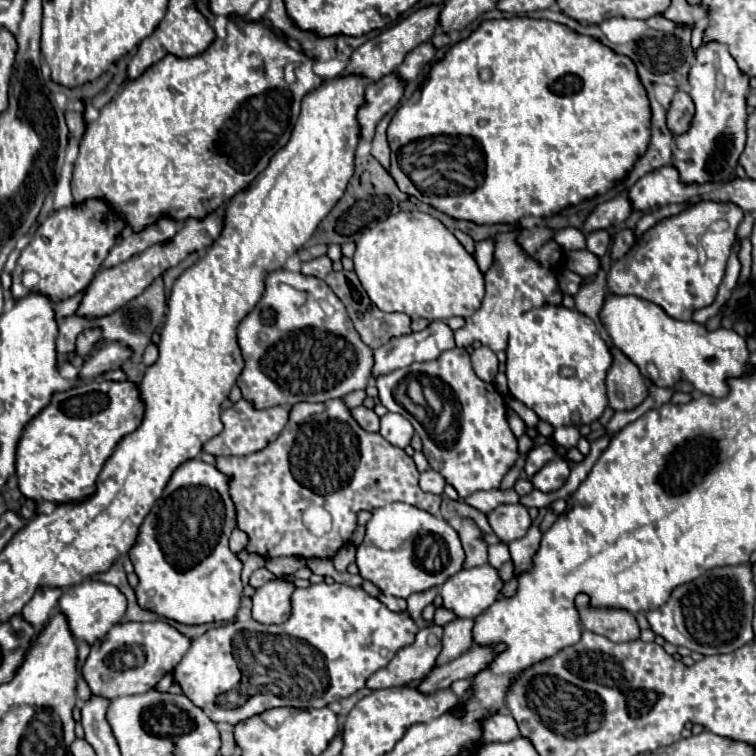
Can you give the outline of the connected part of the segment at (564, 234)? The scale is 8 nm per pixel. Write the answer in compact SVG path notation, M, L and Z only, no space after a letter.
M565 227L559 229L555 233L555 241L563 247L563 249L583 249L585 247L585 235L583 231L575 229L575 227Z

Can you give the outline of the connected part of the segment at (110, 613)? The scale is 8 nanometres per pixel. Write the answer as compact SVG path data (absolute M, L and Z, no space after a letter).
M99 581L79 583L69 593L61 595L59 607L57 607L57 611L67 617L67 623L69 623L73 637L87 641L89 645L93 645L97 639L103 639L107 635L107 631L115 623L121 621L121 617L125 615L125 609L127 609L125 595L117 587L107 585L107 583L99 583Z

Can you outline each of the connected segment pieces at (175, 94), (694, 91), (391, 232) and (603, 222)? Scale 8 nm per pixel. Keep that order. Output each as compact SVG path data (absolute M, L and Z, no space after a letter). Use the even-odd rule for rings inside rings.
M229 17L229 23L227 23L227 37L225 39L215 39L209 49L201 55L195 55L195 57L189 57L189 59L179 59L175 55L167 55L165 59L161 59L159 63L155 63L153 67L149 67L139 79L135 81L129 81L125 83L125 87L121 89L121 93L111 101L107 103L103 109L101 109L101 115L97 121L93 123L87 123L85 125L85 133L83 133L83 141L79 145L79 155L75 159L75 169L73 169L73 179L71 179L71 191L73 191L73 199L77 205L85 203L87 199L93 199L93 197L99 197L101 201L107 201L111 205L111 209L115 213L119 213L119 217L127 223L127 227L131 227L131 231L135 233L141 233L143 229L147 229L149 225L157 223L161 217L171 217L175 221L185 221L185 219L205 219L209 213L217 211L219 207L227 205L229 199L247 189L253 179L269 165L271 157L281 149L285 147L285 143L289 141L291 137L291 131L293 131L293 125L297 121L297 115L299 115L299 103L301 99L311 91L311 89L317 89L321 85L321 79L313 73L311 69L313 65L313 59L291 49L283 37L275 35L269 27L265 27L265 23L261 21L255 21L255 23L245 23L241 17ZM287 63L297 63L297 69L295 69L295 81L291 85L285 83L285 65Z
M707 43L697 51L695 65L689 71L689 83L691 99L695 103L695 117L691 129L675 137L679 151L685 153L685 159L673 161L673 165L679 169L681 181L685 183L725 181L735 173L737 159L745 147L745 95L749 79L739 71L725 45Z
M405 211L389 215L385 221L379 221L375 227L367 229L359 237L359 245L353 255L355 273L367 291L369 299L385 313L405 313L409 317L423 317L429 321L443 321L449 317L471 317L485 297L483 273L477 267L477 261L457 237L435 217L421 211Z
M621 193L615 199L597 205L595 211L587 217L583 231L587 233L587 231L597 231L597 229L613 229L615 225L623 223L631 215L631 211L633 211L631 199L625 193Z

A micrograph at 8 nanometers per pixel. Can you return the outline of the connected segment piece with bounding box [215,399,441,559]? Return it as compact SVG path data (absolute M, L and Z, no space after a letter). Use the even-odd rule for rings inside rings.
M333 399L329 403L297 403L297 407L291 407L291 417L285 431L281 431L281 435L269 443L269 447L249 457L217 457L215 467L231 479L237 527L249 535L247 553L257 553L265 559L281 555L295 555L303 559L333 557L345 543L349 543L357 527L357 513L383 507L385 503L403 501L431 515L439 515L441 505L439 495L421 491L419 471L413 459L403 449L385 441L379 433L361 429L343 399ZM309 505L321 505L333 517L333 529L323 537L311 535L301 521L301 515Z

